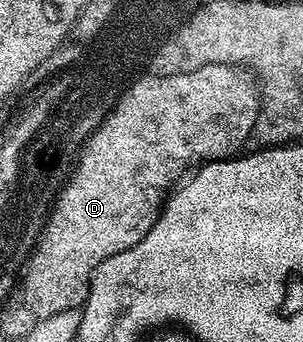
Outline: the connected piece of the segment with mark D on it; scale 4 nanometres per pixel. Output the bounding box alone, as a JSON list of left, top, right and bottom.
[26,64,260,318]

